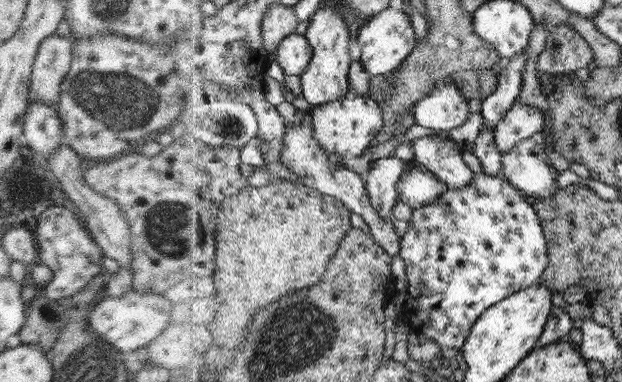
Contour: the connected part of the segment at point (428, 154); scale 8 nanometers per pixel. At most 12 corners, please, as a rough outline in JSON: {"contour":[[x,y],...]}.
{"contour":[[450,137],[414,141],[414,158],[450,190],[475,178]]}

